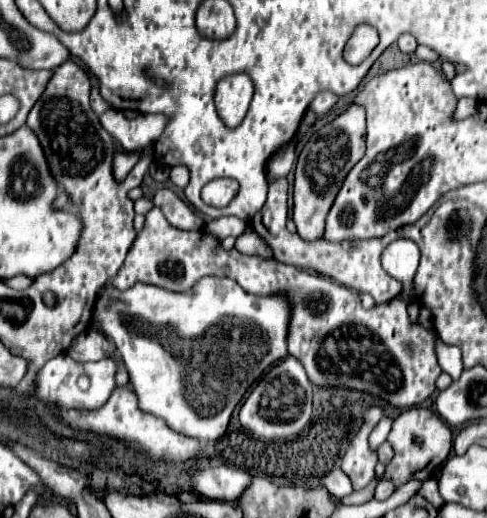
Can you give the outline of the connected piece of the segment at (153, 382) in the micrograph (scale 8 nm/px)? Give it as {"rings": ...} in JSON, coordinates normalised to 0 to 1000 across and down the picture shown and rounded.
{"rings":[[[419,535],[390,562],[374,562],[374,566],[345,562],[337,554],[320,554],[320,550],[304,550],[304,546],[275,546],[267,558],[246,562],[230,546],[222,546],[201,566],[201,577],[197,577],[197,589],[191,595],[191,614],[201,635],[238,666],[238,678],[246,681],[246,689],[263,712],[271,751],[283,763],[287,790],[300,797],[312,797],[320,805],[333,805],[366,836],[378,836],[378,840],[411,847],[411,851],[444,851],[464,836],[472,801],[476,801],[480,786],[489,782],[489,774],[501,766],[501,759],[513,751],[513,743],[559,701],[567,701],[571,693],[583,693],[591,685],[591,631],[595,631],[595,616],[600,616],[600,585],[587,566],[563,566],[550,573],[505,566],[485,542],[476,542],[468,535]]]}

